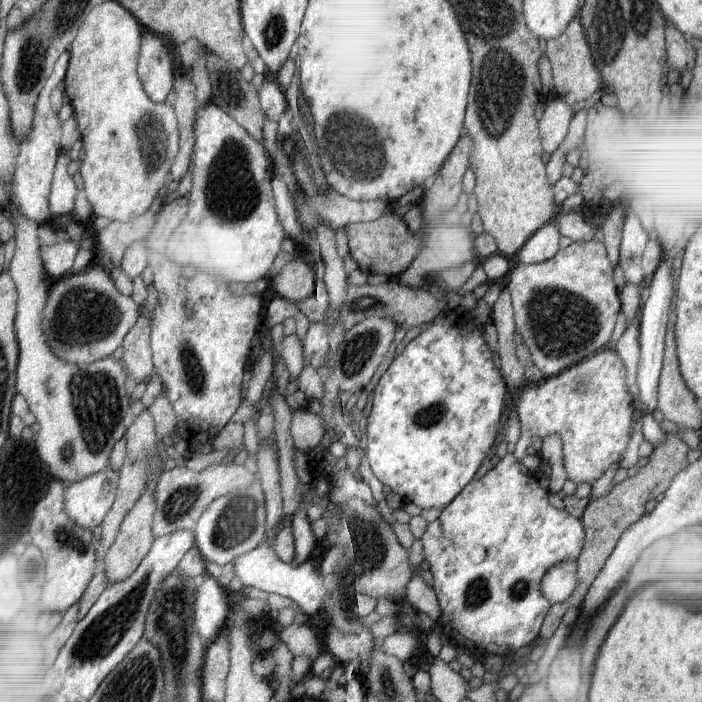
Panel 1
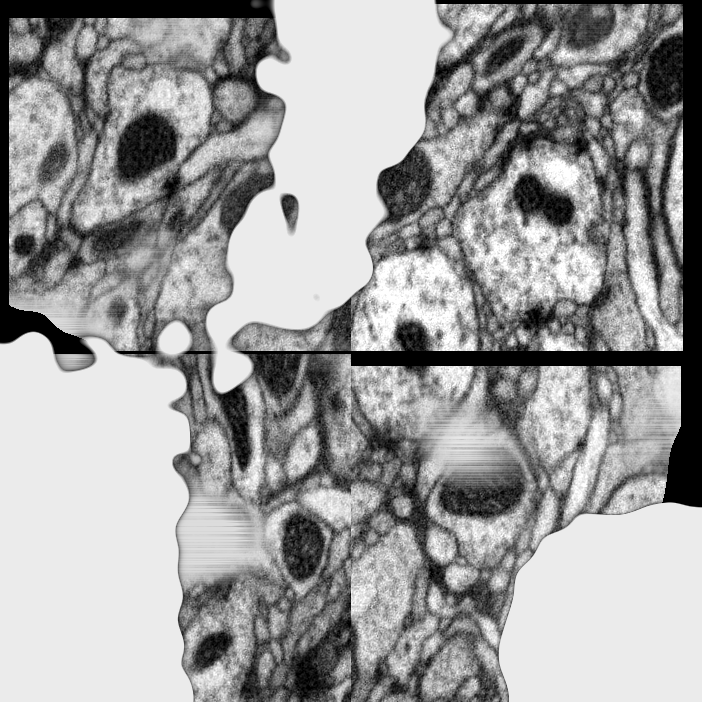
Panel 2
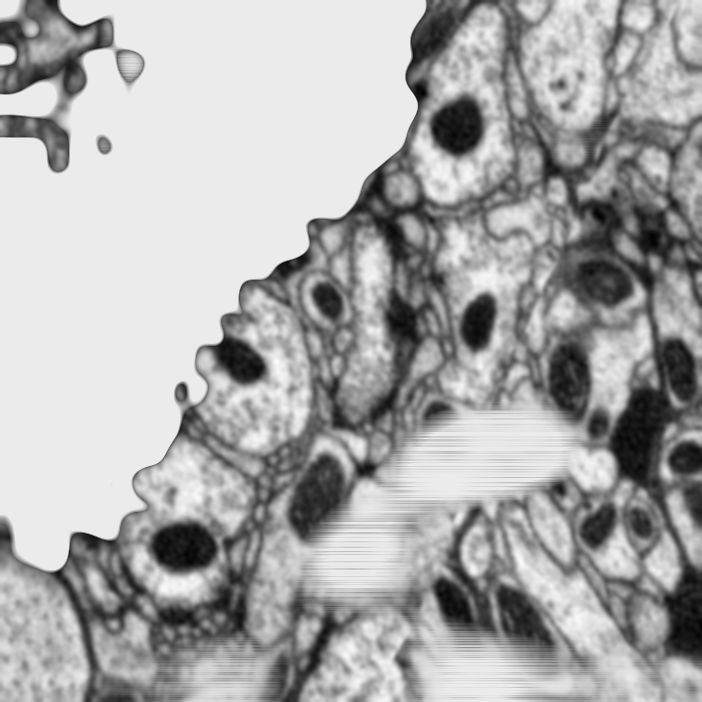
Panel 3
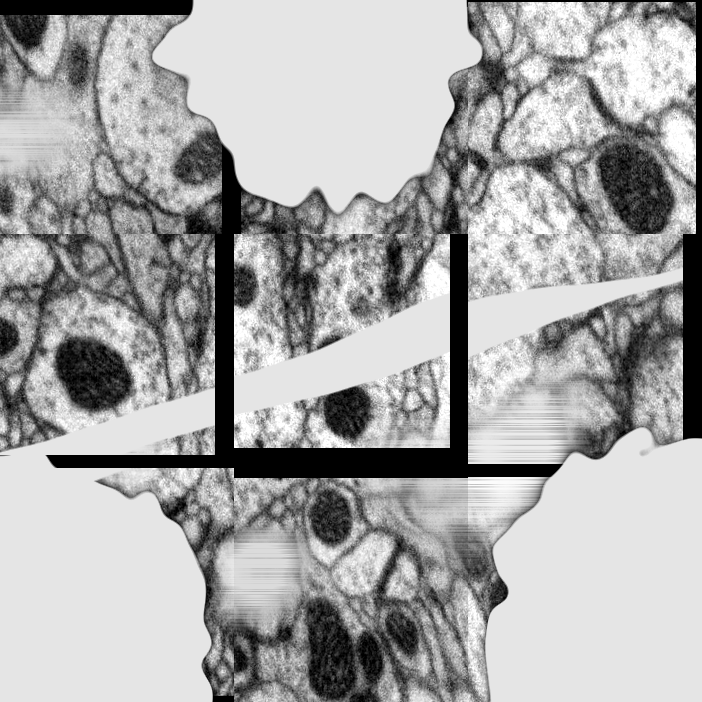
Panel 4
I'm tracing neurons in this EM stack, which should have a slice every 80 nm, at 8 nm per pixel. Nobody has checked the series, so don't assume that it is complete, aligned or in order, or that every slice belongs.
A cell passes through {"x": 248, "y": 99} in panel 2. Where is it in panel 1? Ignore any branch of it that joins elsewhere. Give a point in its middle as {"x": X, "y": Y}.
{"x": 298, "y": 281}

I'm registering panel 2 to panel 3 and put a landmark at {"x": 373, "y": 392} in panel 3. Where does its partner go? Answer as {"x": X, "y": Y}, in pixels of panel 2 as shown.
{"x": 347, "y": 613}

